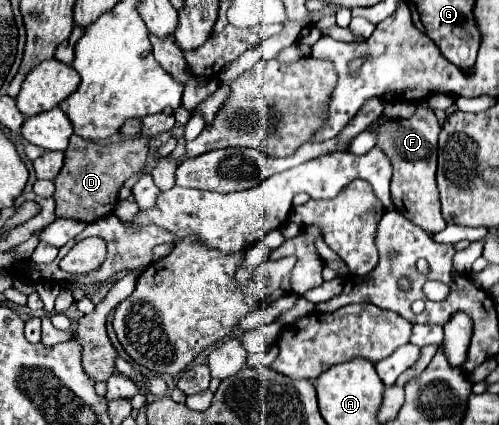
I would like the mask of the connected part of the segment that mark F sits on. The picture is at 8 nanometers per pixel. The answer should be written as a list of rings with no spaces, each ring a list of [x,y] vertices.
[[[421,108],[411,120],[401,122],[385,122],[377,130],[377,146],[383,152],[389,152],[393,162],[393,180],[391,180],[391,200],[395,208],[407,216],[413,224],[423,228],[425,232],[439,232],[445,228],[445,220],[439,210],[439,192],[435,184],[435,168],[437,168],[437,136],[441,126],[431,108]]]

